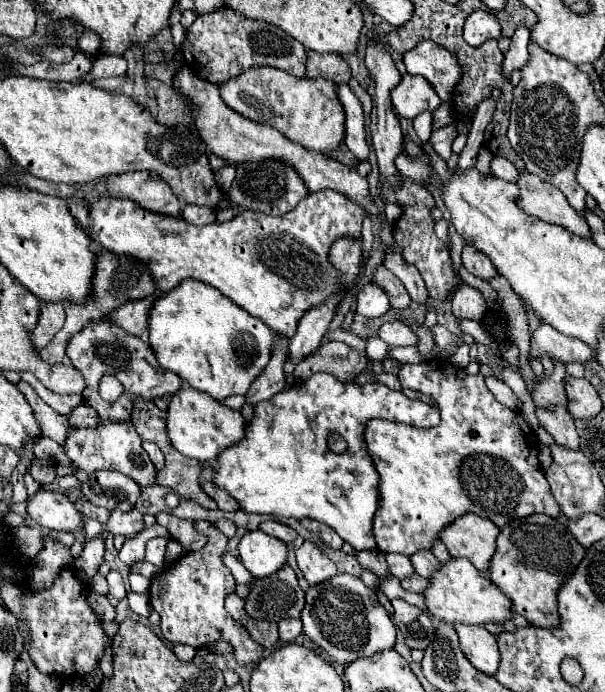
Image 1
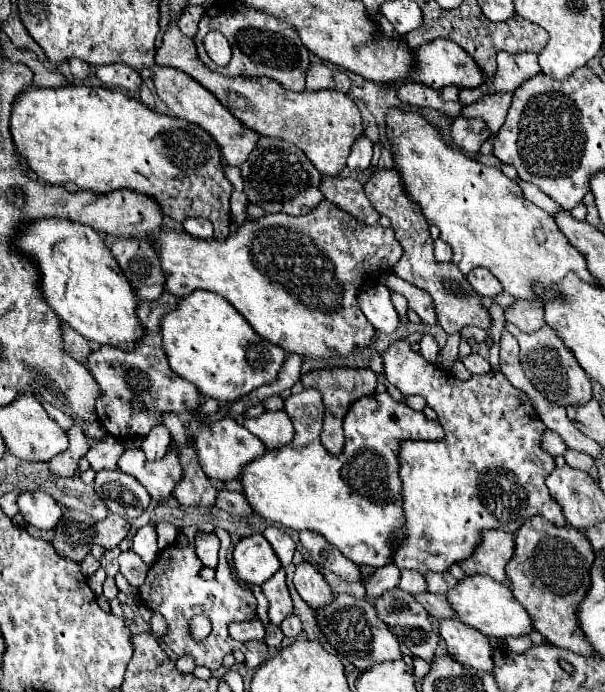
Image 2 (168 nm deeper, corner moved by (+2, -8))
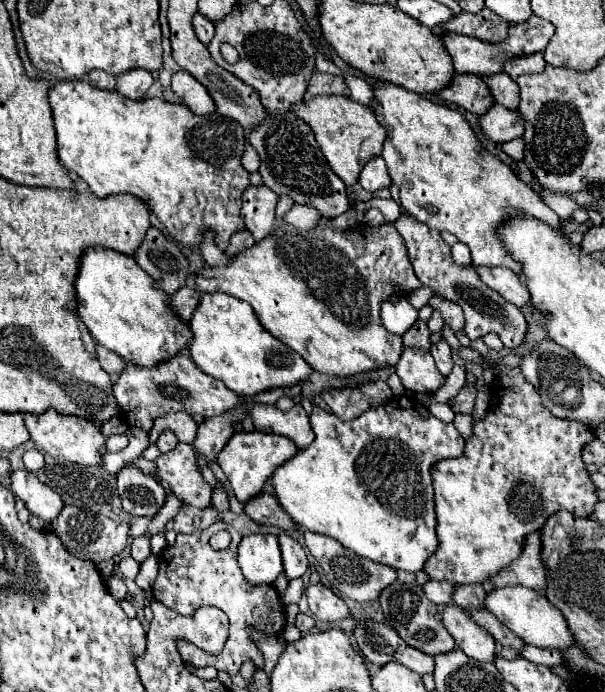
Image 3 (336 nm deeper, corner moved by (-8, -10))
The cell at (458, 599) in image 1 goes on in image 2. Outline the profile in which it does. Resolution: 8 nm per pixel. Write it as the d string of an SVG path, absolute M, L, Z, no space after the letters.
M482 574L466 576L460 580L448 594L448 604L456 612L456 618L470 626L480 630L486 636L496 636L496 638L506 638L506 636L520 636L520 634L530 634L532 622L530 616L526 616L526 610L518 604L518 600L512 596L510 588L502 582L494 582L492 578L486 578Z

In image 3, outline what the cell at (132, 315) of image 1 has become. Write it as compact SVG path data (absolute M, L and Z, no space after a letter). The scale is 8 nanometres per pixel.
M182 286L176 294L172 294L172 308L182 316L184 322L190 322L198 302L200 302L200 292L188 286Z

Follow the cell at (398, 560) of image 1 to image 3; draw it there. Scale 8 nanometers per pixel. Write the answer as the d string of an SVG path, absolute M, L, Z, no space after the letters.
M430 580L428 584L424 584L424 592L426 592L428 600L432 600L434 604L446 606L452 600L454 586L452 586L452 582L434 582L434 580Z

